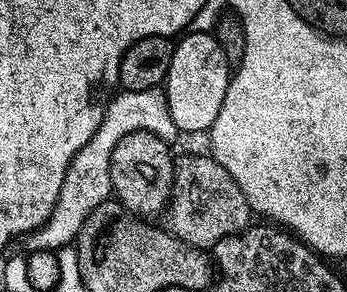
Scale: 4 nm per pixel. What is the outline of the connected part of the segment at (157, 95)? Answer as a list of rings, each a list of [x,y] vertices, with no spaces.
[[[153,88],[142,91],[123,89],[111,97],[96,134],[69,163],[52,214],[38,231],[27,237],[26,242],[30,244],[31,251],[59,251],[77,239],[79,228],[84,224],[84,219],[88,214],[111,197],[110,158],[112,150],[116,148],[120,138],[134,132],[152,133],[169,145],[173,145],[176,138],[179,139],[180,133],[167,110],[167,100],[163,89]]]

